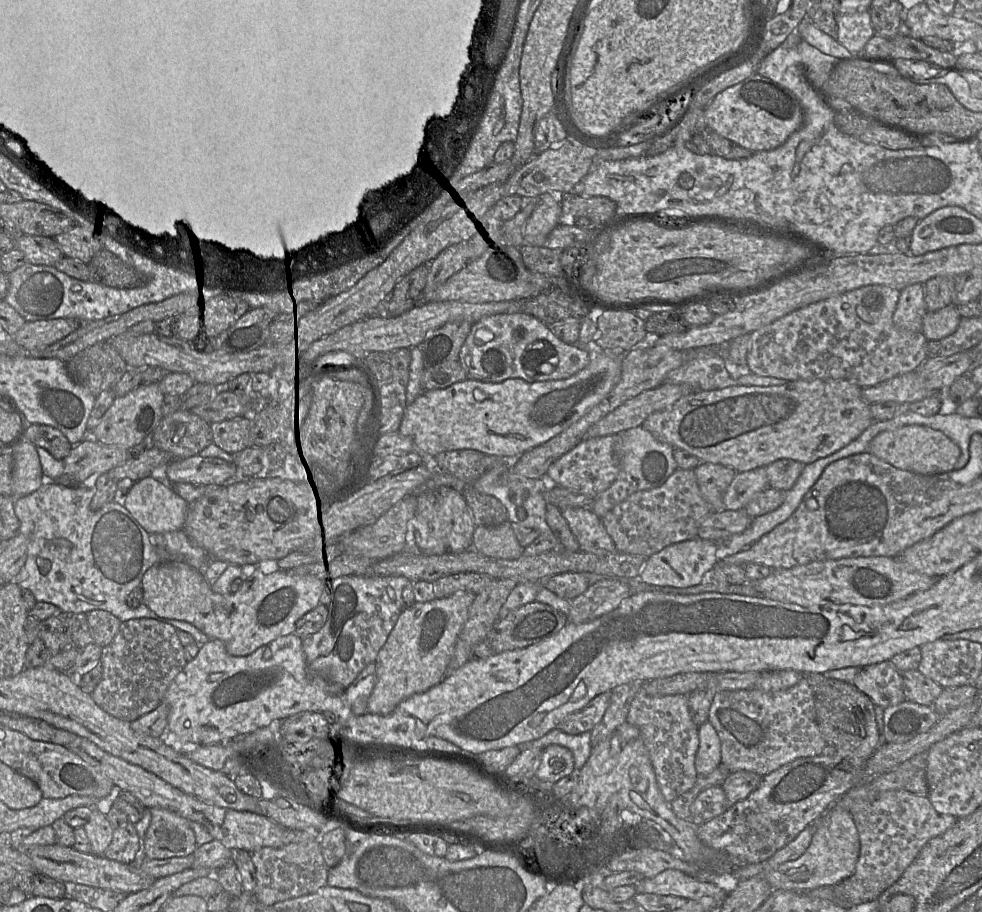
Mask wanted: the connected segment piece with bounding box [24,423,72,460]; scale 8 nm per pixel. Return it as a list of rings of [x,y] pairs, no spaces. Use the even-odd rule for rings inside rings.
[[[27,423],[24,439],[45,449],[57,460],[64,460],[72,449],[66,436],[49,425]]]

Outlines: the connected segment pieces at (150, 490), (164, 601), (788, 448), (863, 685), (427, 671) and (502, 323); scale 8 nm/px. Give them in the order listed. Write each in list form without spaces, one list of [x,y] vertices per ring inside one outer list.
[[[148,476],[133,483],[124,507],[151,536],[182,530],[189,503],[172,486]]]
[[[181,559],[161,561],[149,568],[141,581],[143,603],[157,616],[192,624],[209,639],[221,640],[232,656],[248,656],[280,636],[293,634],[296,622],[318,605],[317,593],[321,584],[312,576],[295,576],[282,570],[264,574],[256,567],[235,593],[219,594],[211,589],[202,571],[191,567]]]
[[[798,379],[774,386],[733,385],[714,390],[695,390],[677,400],[671,407],[650,414],[642,426],[651,432],[658,440],[670,444],[673,448],[681,448],[695,455],[700,462],[721,464],[738,472],[745,472],[765,467],[778,459],[792,459],[809,464],[817,459],[827,457],[856,439],[869,425],[873,423],[868,404],[861,396],[862,388],[845,379]]]
[[[890,661],[861,667],[852,684],[881,708],[906,700],[902,673]]]
[[[457,592],[447,598],[414,603],[402,611],[375,661],[376,684],[367,712],[390,714],[404,699],[425,692],[443,680],[454,645],[475,598],[473,593]]]
[[[523,313],[486,316],[474,323],[459,352],[458,362],[466,379],[500,383],[520,379],[527,383],[562,380],[585,368],[593,352],[584,347],[569,345],[558,339],[533,316]]]

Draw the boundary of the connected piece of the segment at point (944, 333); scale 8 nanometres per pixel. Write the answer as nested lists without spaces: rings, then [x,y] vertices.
[[[953,304],[934,312],[927,311],[923,318],[922,333],[928,341],[943,339],[957,330],[960,318]]]

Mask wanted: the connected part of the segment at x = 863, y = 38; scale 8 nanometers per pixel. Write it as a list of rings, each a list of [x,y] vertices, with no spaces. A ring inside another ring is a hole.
[[[869,10],[851,14],[836,14],[837,41],[855,56],[869,56],[863,52],[866,43],[875,35]]]

